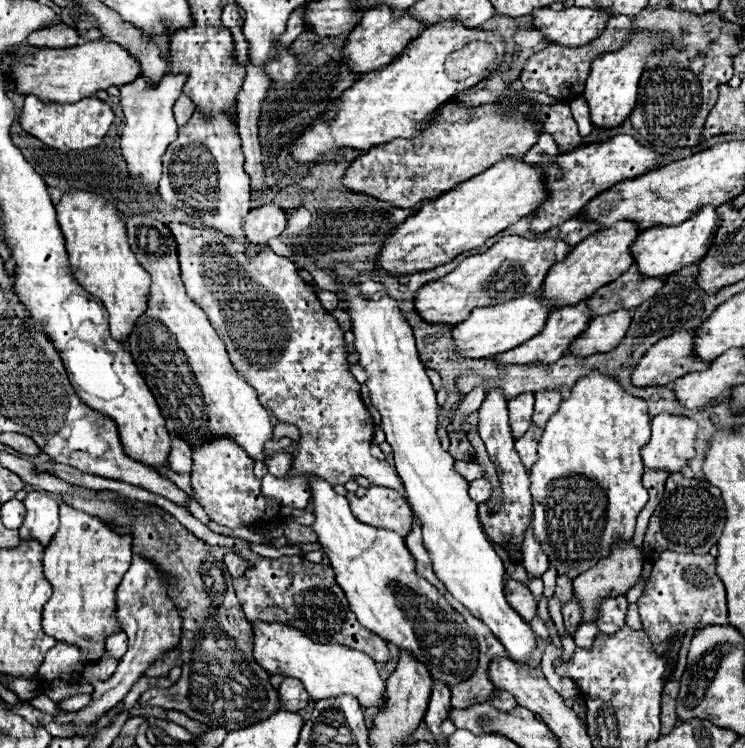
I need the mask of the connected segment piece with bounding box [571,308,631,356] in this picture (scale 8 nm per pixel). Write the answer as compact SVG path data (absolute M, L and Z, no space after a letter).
M621 308L605 316L597 316L589 322L587 330L581 336L577 336L577 340L573 340L571 350L577 352L579 356L609 352L623 340L629 324L631 314L627 308Z

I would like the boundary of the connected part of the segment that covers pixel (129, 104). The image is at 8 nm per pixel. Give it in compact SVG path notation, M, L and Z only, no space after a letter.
M165 72L163 80L157 86L145 82L139 76L135 82L121 86L121 108L125 114L125 128L121 134L121 152L127 162L129 174L139 178L145 184L145 192L149 198L157 196L157 182L161 178L161 156L165 154L167 146L177 138L177 124L173 118L173 104L181 94L185 84L185 74L171 74Z

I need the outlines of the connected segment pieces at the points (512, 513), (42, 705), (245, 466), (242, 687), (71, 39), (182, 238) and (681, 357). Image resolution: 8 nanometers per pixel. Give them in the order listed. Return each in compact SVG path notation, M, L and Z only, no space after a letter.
M493 388L485 396L485 400L479 408L477 430L479 430L481 440L487 446L487 452L491 456L495 468L497 468L497 474L501 480L501 496L505 496L505 500L501 502L501 508L497 508L497 512L489 512L487 504L479 504L481 524L483 524L489 540L493 540L495 544L501 544L501 536L509 536L509 540L513 540L513 544L521 546L521 532L525 532L525 528L529 526L529 516L531 516L529 474L513 448L515 440L513 440L513 434L509 428L509 418L507 418L507 398L501 388Z
M45 692L39 694L39 696L35 696L33 700L29 700L29 704L31 704L33 708L37 708L37 710L43 710L43 712L53 712L53 710L55 710L53 700L51 700Z
M213 440L213 444L193 450L191 486L197 492L195 498L205 508L207 516L231 530L239 526L253 526L259 520L261 524L277 520L279 504L261 496L261 482L253 476L253 460L249 460L243 448L229 444L229 440Z
M99 492L99 496L93 500L85 500L79 496L63 496L63 500L77 510L105 518L105 522L113 522L119 530L129 532L133 536L133 552L141 552L141 556L157 560L157 568L161 568L163 572L173 572L173 576L177 576L177 582L181 584L181 592L169 592L169 596L173 596L177 604L181 604L183 612L183 634L179 642L183 674L171 688L149 688L147 692L143 692L137 702L141 708L159 706L163 710L181 710L201 724L223 726L225 730L237 730L255 724L257 720L265 720L265 716L277 712L277 690L271 686L269 674L253 658L253 630L235 596L231 574L223 564L223 554L229 552L227 548L213 548L197 540L191 532L181 528L175 518L171 518L165 510L157 506L137 502L135 508L131 508L131 504L123 508L119 496L115 496L113 492Z
M63 22L53 24L49 28L41 28L37 32L33 32L27 40L27 46L53 46L53 48L69 48L69 46L77 46L79 44L79 34L73 26L67 26Z
M171 222L169 228L177 242L181 278L187 288L187 296L207 314L215 332L225 342L235 370L247 378L247 382L257 390L259 402L273 412L279 422L295 424L301 430L299 452L295 452L297 470L313 472L331 486L345 484L345 478L365 476L373 486L385 486L403 494L403 482L395 468L387 460L373 458L369 452L373 440L373 418L361 400L359 382L349 372L343 330L321 306L315 288L297 274L297 266L289 258L275 254L269 246L261 246L257 258L247 262L245 244L229 240L229 236L221 236L221 232L181 222Z
M679 330L673 332L671 336L661 338L659 342L655 342L647 354L639 360L635 372L633 372L633 384L637 386L663 386L663 384L673 384L677 378L685 376L687 372L695 372L695 370L705 370L709 368L711 362L701 360L695 354L695 332L697 330Z

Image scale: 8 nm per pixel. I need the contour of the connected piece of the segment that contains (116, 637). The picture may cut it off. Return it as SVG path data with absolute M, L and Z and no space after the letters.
M123 630L107 636L105 640L105 648L115 656L115 658L121 658L125 652L127 652L127 636Z

